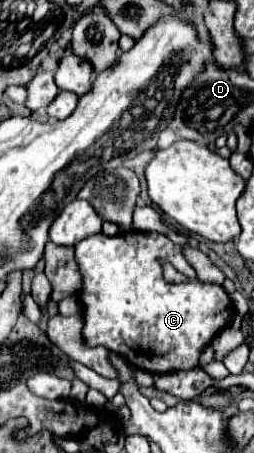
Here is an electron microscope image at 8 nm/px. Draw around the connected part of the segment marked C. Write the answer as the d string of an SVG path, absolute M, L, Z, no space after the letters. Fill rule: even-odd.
M123 231L113 237L105 233L95 233L79 243L75 243L75 261L81 273L81 289L77 299L83 305L83 339L89 347L105 347L117 353L135 369L163 375L173 371L189 371L199 365L199 355L203 349L231 323L235 307L231 297L221 285L201 283L195 269L185 261L181 247L175 245L163 233L149 231ZM163 261L171 263L179 273L187 277L185 283L167 283L163 277Z

